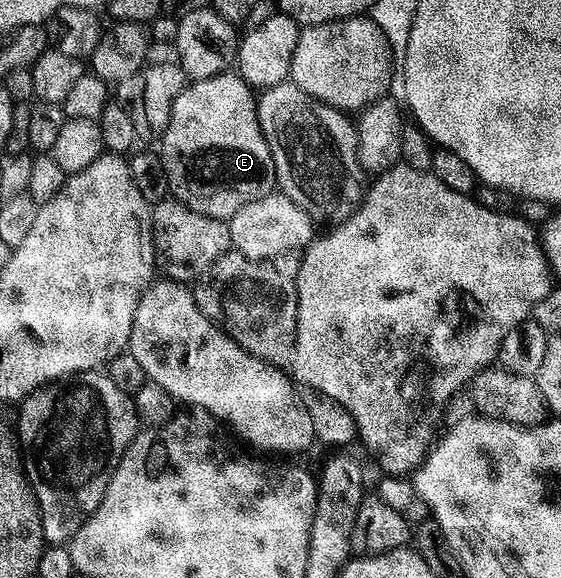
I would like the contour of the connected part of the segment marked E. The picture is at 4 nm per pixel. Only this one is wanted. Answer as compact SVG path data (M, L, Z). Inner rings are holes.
M236 72L215 74L212 78L185 85L178 100L174 100L170 124L164 129L158 147L171 197L177 202L184 202L194 208L194 212L227 220L242 208L242 204L262 200L262 196L277 189L274 160L258 124L256 99L253 87Z

